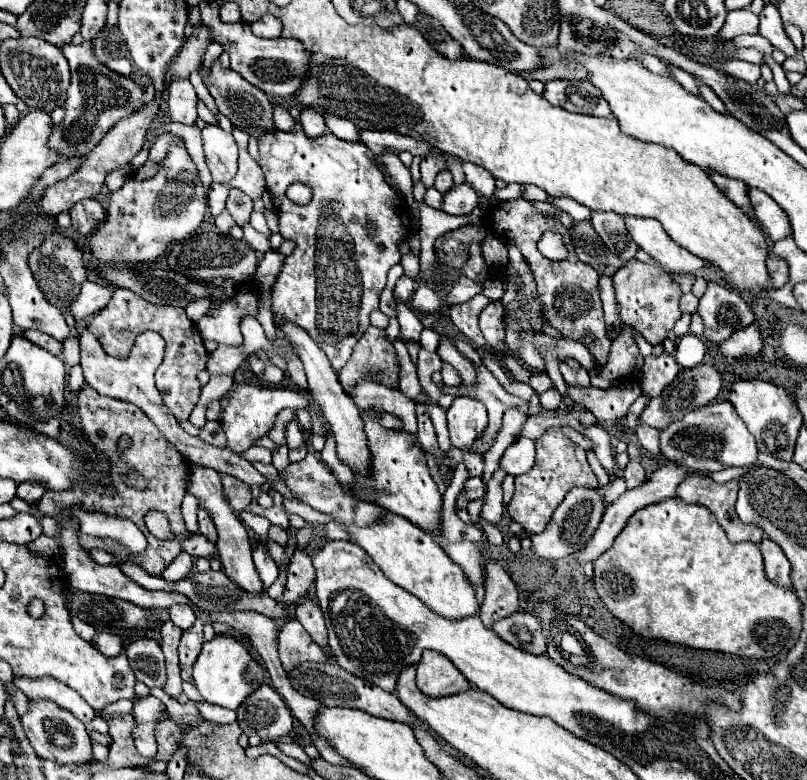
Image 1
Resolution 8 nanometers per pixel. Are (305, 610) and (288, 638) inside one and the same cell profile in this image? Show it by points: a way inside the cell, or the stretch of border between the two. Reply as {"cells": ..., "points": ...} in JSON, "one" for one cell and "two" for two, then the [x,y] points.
{"cells":"two","points":[[291,615],[303,625],[303,628],[310,634],[311,638],[329,653]]}

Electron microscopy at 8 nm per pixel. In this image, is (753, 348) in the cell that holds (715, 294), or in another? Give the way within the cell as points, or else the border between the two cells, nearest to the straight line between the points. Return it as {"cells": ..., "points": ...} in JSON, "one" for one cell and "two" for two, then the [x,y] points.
{"cells":"two","points":[[719,345],[730,338],[734,332],[747,328],[756,321]]}

